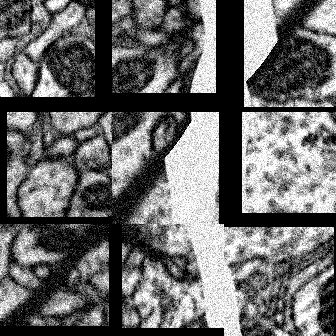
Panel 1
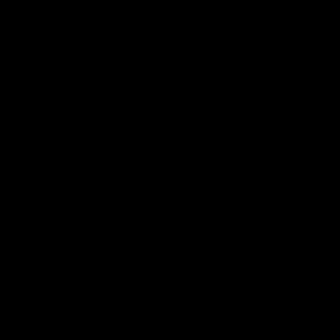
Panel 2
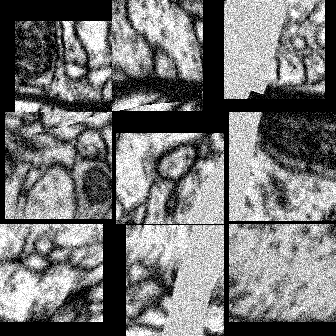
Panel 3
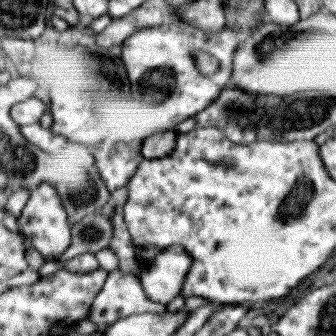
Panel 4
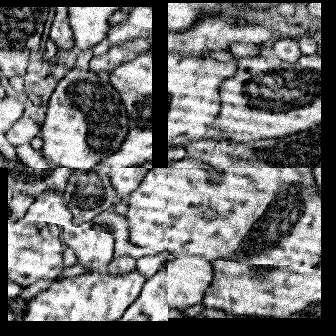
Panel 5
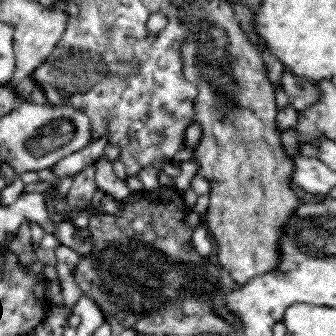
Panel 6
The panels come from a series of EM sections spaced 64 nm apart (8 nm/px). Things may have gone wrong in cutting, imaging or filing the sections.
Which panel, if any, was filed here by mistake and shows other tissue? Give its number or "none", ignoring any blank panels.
6

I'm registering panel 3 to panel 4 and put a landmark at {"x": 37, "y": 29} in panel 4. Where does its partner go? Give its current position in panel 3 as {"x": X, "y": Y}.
{"x": 46, "y": 71}

